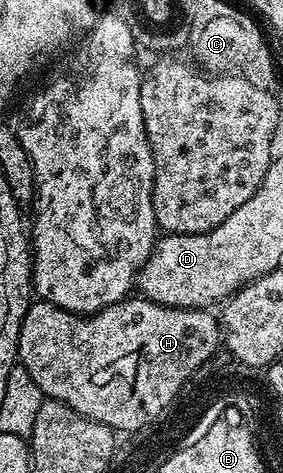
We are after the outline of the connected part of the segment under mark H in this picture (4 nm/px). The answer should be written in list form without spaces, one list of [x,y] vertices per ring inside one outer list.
[[[141,295],[115,303],[92,315],[78,315],[60,309],[49,301],[37,299],[29,310],[19,331],[17,340],[17,360],[35,379],[46,398],[73,402],[81,412],[103,421],[113,422],[121,428],[136,427],[148,421],[173,397],[173,389],[181,385],[181,377],[193,370],[198,362],[219,349],[223,341],[223,330],[216,316],[204,309],[172,309],[157,305]]]

